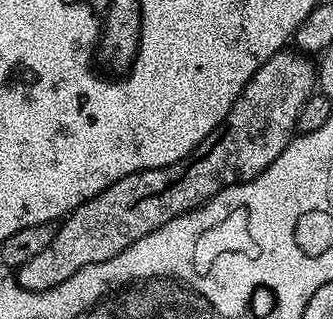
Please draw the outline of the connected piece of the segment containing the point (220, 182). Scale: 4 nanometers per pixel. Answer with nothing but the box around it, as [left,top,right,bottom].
[17,49,316,291]

